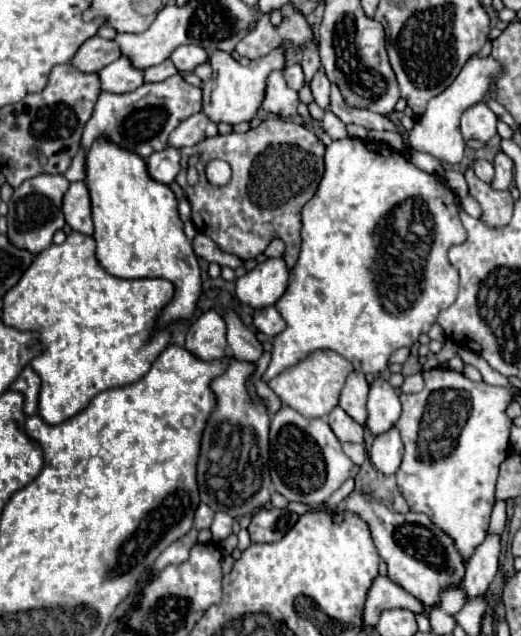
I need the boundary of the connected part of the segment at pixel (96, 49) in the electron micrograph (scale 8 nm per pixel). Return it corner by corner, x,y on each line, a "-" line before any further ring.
93,36
79,48
79,52
71,60
71,64
75,68
79,68
81,72
99,72
107,64
115,62
119,56
121,56
121,52
119,52
119,46
115,44
115,40
105,40
101,36

